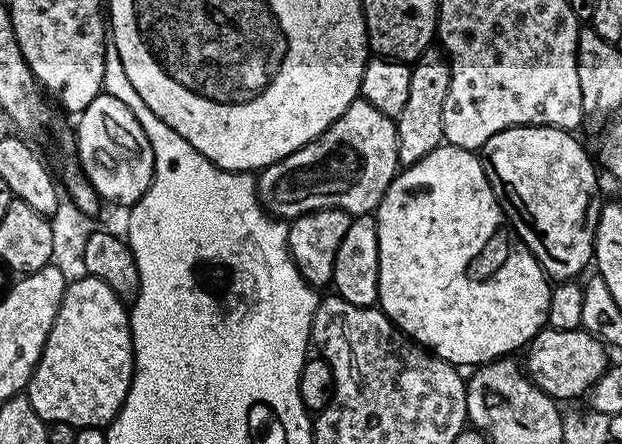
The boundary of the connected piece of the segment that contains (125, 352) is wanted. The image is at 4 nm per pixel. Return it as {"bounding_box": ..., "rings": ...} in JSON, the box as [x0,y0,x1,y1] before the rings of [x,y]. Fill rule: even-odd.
{"bounding_box":[26,276,132,427],"rings":[[[79,276],[64,287],[64,299],[40,353],[26,393],[45,422],[107,427],[119,414],[132,383],[132,323],[129,307],[102,280]]]}

